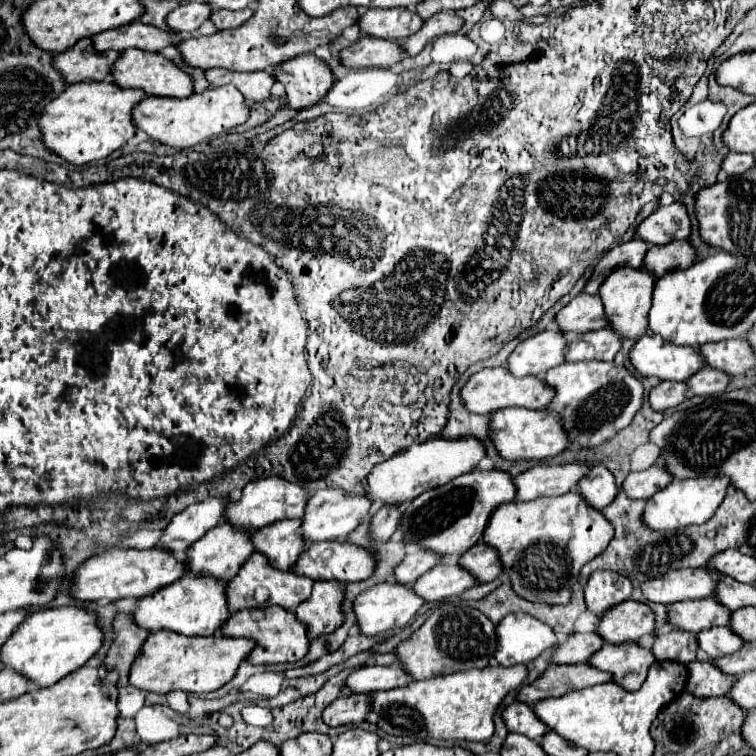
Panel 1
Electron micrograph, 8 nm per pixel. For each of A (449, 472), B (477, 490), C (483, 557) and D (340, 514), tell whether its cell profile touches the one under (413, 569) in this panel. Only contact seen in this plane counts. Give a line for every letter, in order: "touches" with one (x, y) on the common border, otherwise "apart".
A: apart
B: touches (433, 553)
C: apart
D: apart

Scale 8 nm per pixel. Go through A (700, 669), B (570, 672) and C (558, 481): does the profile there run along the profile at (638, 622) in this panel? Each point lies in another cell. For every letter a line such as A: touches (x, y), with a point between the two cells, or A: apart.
A: apart
B: apart
C: apart

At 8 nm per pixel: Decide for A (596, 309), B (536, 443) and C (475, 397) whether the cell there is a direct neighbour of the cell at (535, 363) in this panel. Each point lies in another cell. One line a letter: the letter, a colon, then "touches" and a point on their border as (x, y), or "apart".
A: touches (561, 332)
B: apart
C: touches (521, 377)

